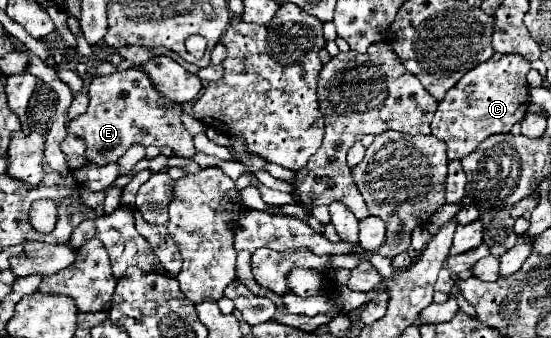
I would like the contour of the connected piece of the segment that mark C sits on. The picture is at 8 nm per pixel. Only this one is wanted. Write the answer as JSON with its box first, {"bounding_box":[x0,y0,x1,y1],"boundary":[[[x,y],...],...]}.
{"bounding_box":[431,54,531,160],"boundary":[[[493,54],[489,60],[481,62],[479,66],[475,66],[473,70],[469,70],[457,84],[455,88],[451,88],[445,98],[439,102],[435,118],[431,122],[431,130],[433,136],[437,136],[439,140],[443,140],[447,144],[447,156],[449,160],[453,158],[465,158],[467,154],[471,154],[487,136],[491,134],[499,134],[499,132],[509,132],[513,124],[521,122],[523,116],[527,114],[527,106],[529,106],[529,86],[527,86],[527,72],[531,70],[529,62],[523,56],[517,54]]]}

